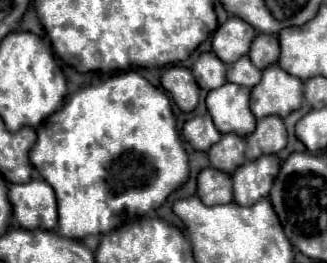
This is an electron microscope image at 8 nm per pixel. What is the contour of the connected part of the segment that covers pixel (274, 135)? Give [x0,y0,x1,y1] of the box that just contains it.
[247,116,287,160]

